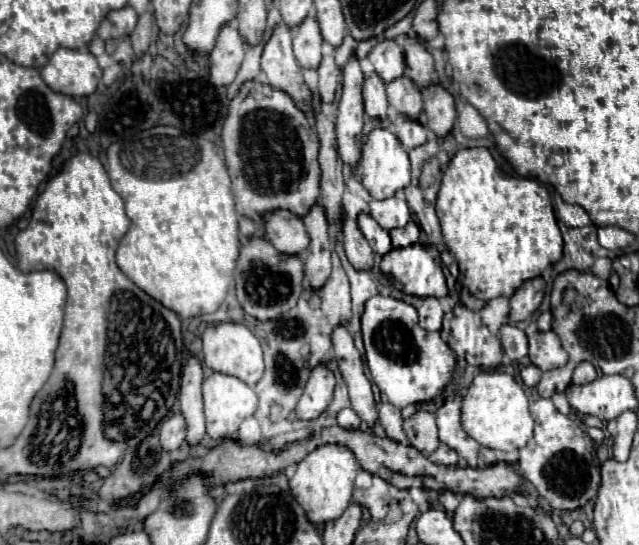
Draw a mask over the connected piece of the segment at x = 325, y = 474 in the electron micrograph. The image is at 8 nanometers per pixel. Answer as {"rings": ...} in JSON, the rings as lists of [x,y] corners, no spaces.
{"rings":[[[326,444],[310,452],[300,464],[296,474],[290,480],[290,492],[296,498],[296,502],[306,510],[306,516],[312,524],[330,522],[344,512],[344,508],[352,500],[354,490],[354,478],[360,470],[360,464],[356,462],[354,454],[338,444]]]}

